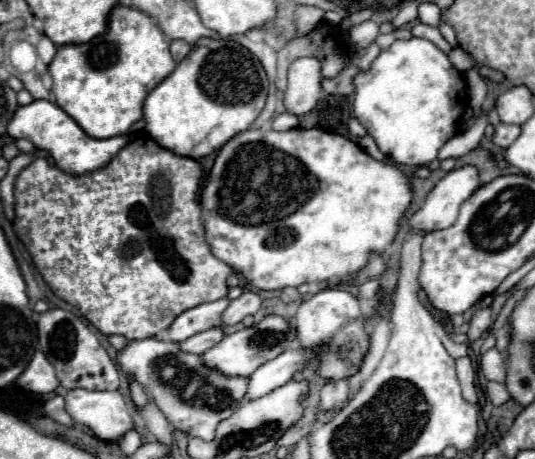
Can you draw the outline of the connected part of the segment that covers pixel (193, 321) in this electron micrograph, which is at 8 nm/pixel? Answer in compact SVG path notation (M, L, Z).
M224 297L212 303L202 303L192 309L186 309L164 331L164 337L170 341L178 341L178 339L188 339L190 335L196 335L198 331L220 327L220 315L228 307L228 303L230 301Z

